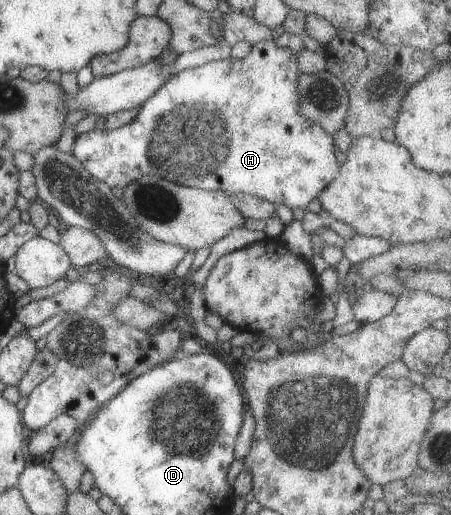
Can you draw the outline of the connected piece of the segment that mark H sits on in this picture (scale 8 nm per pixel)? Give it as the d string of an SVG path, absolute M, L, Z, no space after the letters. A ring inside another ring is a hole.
M261 41L257 44L252 45L252 49L245 56L244 58L233 58L229 57L227 59L218 60L210 62L209 64L204 64L203 66L197 67L197 68L189 68L185 69L181 72L178 72L177 74L172 75L172 77L163 85L151 98L148 98L144 104L139 107L139 114L131 120L129 124L125 124L123 126L120 126L119 128L116 128L115 130L90 130L85 133L81 133L80 135L76 135L75 140L72 144L72 155L81 162L83 165L83 168L87 170L87 172L90 172L97 180L101 180L101 182L104 182L109 186L109 188L117 187L119 189L125 190L133 180L137 180L137 178L141 178L141 176L145 176L146 174L152 174L152 175L159 175L160 177L163 177L165 180L170 180L171 182L180 184L180 185L187 185L188 187L197 187L198 189L203 189L206 191L221 191L224 193L227 193L228 195L234 195L234 194L240 194L240 195L249 195L249 196L257 196L257 198L260 198L261 200L268 200L269 202L272 202L273 204L284 204L287 206L287 208L291 208L291 210L295 208L301 208L303 211L307 211L307 206L309 205L309 202L313 200L313 198L316 198L319 196L320 192L323 192L324 188L327 188L327 185L338 175L340 163L337 161L337 158L335 157L335 151L338 149L335 145L335 141L333 140L333 137L326 131L319 126L319 124L315 124L315 122L311 122L311 120L307 120L299 114L299 78L301 78L301 70L299 70L299 60L297 60L297 54L293 51L291 51L289 48L281 48L279 45L276 44L276 42L273 41Z

